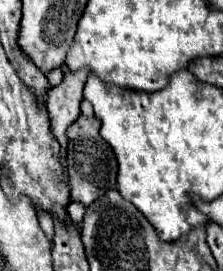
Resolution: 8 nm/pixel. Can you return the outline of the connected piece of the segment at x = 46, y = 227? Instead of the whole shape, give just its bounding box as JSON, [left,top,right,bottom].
[37,209,54,244]

